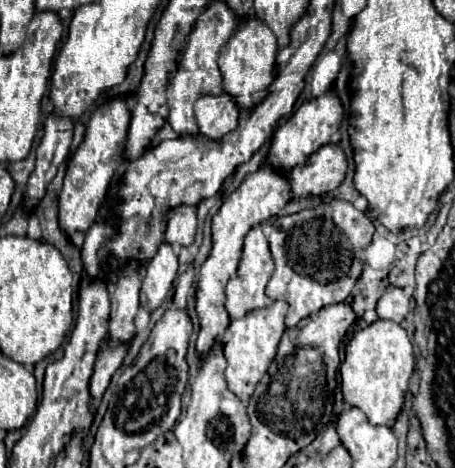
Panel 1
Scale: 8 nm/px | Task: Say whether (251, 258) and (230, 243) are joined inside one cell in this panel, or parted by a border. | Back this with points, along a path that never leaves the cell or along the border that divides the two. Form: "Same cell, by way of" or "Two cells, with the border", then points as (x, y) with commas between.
Two cells, with the border (231, 319), (225, 307), (226, 286), (237, 275), (246, 234), (254, 226), (264, 226)

